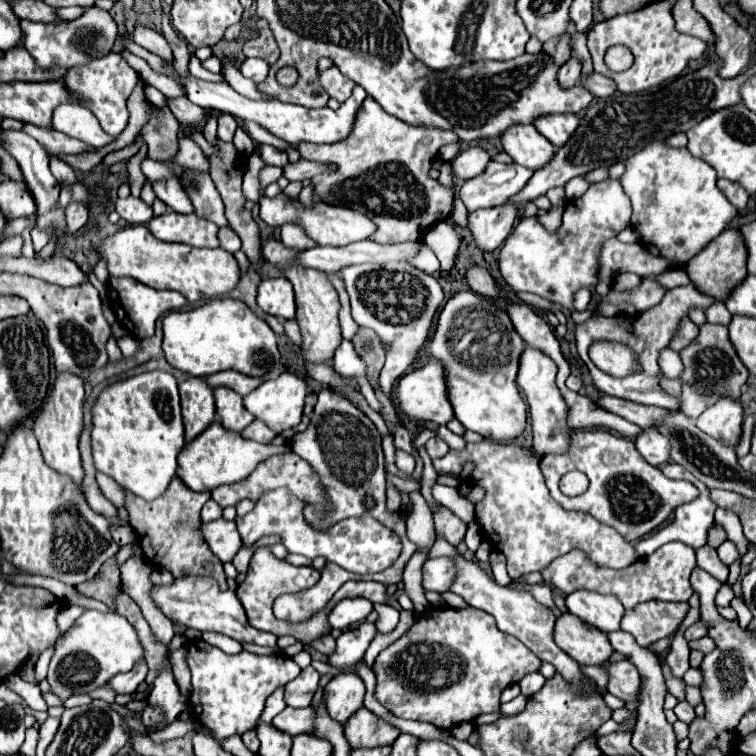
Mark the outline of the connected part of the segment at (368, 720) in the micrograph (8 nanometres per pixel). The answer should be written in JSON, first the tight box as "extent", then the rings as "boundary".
{"extent":[344,708,400,748],"boundary":[[[360,708],[344,726],[344,734],[352,744],[352,748],[362,748],[362,746],[374,748],[392,744],[398,738],[400,730],[390,722],[378,718],[368,708]]]}

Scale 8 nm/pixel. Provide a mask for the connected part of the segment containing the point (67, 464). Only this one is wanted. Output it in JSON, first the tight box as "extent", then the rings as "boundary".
{"extent":[34,372,84,486],"boundary":[[[64,372],[56,376],[56,382],[48,396],[44,398],[44,404],[40,406],[40,412],[34,420],[34,434],[38,438],[42,456],[46,464],[50,464],[54,470],[72,476],[72,480],[80,486],[84,478],[78,440],[82,432],[82,402],[84,402],[84,380],[80,376],[74,376],[72,372]]]}

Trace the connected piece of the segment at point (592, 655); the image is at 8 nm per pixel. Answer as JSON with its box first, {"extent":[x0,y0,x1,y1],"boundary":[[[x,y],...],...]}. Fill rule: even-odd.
{"extent":[554,614,612,666],"boundary":[[[562,614],[554,630],[556,644],[582,666],[600,666],[612,656],[612,646],[604,632],[580,622],[572,614]]]}

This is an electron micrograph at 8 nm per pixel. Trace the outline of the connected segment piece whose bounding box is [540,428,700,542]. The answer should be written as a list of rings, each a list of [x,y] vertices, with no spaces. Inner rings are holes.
[[[572,430],[568,448],[570,450],[564,454],[548,454],[540,460],[540,470],[552,498],[566,510],[582,510],[592,514],[596,520],[618,530],[628,542],[650,534],[666,522],[680,504],[692,502],[700,494],[698,488],[686,480],[666,478],[660,468],[642,458],[630,438],[616,436],[610,430]],[[570,470],[580,470],[590,478],[588,490],[574,498],[564,496],[558,488],[560,478]]]

